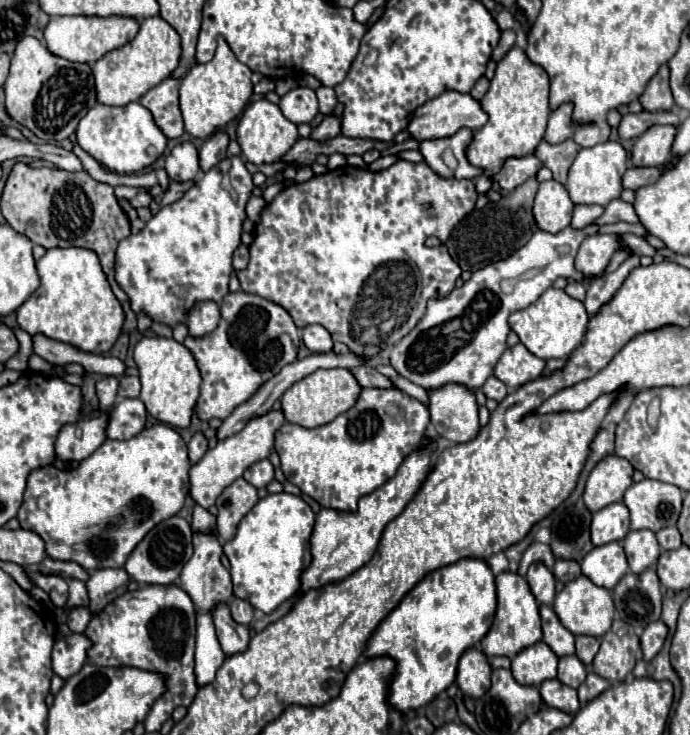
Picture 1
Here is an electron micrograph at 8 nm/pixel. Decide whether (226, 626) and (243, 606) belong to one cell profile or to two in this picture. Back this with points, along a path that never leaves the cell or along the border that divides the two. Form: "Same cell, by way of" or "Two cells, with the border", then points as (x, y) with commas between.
Two cells, with the border (228, 605), (228, 607), (230, 608), (231, 616), (233, 617), (233, 620), (235, 620), (235, 622), (238, 622), (239, 624), (249, 625)

